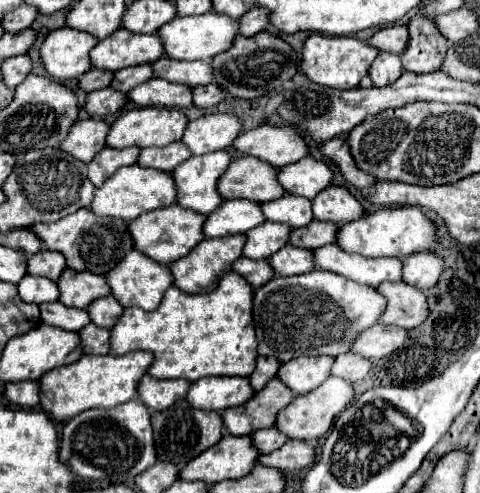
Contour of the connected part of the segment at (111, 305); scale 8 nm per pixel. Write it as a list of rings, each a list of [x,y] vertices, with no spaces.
[[[104,296],[94,300],[86,312],[90,314],[90,322],[100,326],[100,328],[112,328],[112,324],[116,324],[116,320],[120,318],[120,304],[116,304],[116,300],[112,300],[112,296]]]

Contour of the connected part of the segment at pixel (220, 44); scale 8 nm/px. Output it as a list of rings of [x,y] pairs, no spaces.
[[[216,12],[172,18],[168,24],[160,26],[156,34],[164,46],[166,56],[172,54],[174,60],[202,60],[202,62],[208,62],[212,56],[224,52],[224,48],[228,48],[228,44],[232,44],[232,40],[238,36],[236,20]]]

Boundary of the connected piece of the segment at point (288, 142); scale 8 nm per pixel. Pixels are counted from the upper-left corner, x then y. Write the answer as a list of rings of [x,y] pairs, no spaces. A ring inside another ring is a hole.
[[[258,126],[242,132],[234,140],[234,148],[246,156],[268,162],[274,168],[282,168],[306,156],[306,144],[302,136],[290,126]]]

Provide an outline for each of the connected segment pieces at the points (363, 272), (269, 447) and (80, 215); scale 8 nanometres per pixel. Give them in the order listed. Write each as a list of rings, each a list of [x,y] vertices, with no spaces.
[[[326,244],[312,250],[314,268],[340,274],[358,284],[376,286],[380,282],[398,282],[402,272],[402,262],[398,258],[364,258],[356,254],[342,252],[336,244]]]
[[[266,428],[266,430],[256,430],[250,434],[252,438],[252,446],[260,452],[260,454],[268,454],[276,448],[280,448],[286,438],[280,436],[280,432],[276,432],[276,428]]]
[[[88,208],[74,212],[56,224],[36,224],[32,226],[32,232],[42,240],[42,248],[60,252],[66,258],[68,268],[76,272],[92,272],[98,276],[106,276],[106,272],[110,272],[134,248],[126,220],[108,220],[108,216],[98,218],[92,216]]]

